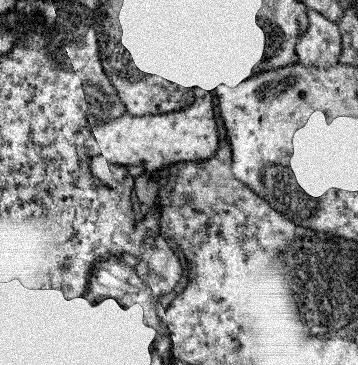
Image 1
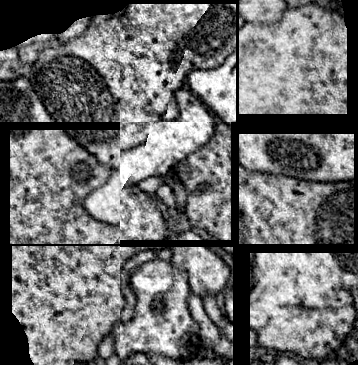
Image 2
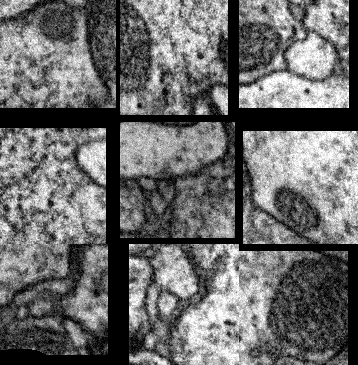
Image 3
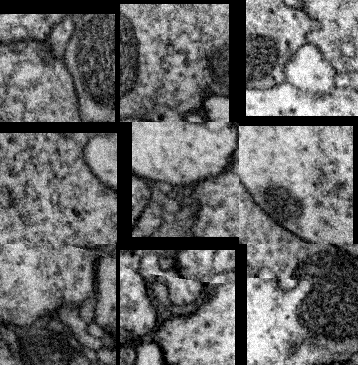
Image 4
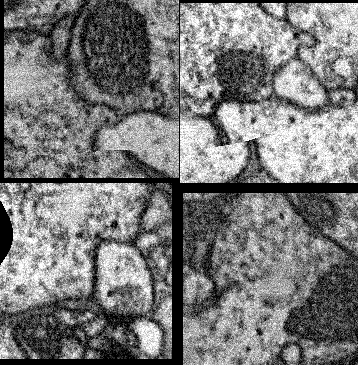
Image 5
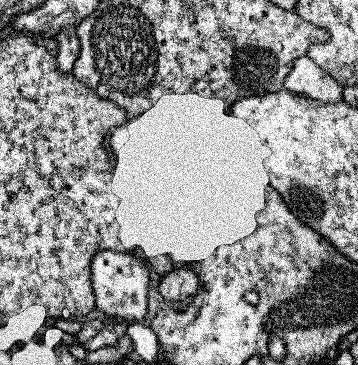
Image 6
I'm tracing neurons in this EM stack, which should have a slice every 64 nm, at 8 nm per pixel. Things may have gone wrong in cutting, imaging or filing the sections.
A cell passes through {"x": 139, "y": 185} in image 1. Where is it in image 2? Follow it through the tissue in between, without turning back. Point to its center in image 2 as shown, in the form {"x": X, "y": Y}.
{"x": 168, "y": 196}

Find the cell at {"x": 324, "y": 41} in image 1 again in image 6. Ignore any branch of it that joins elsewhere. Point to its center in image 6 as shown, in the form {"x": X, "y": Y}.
{"x": 307, "y": 79}

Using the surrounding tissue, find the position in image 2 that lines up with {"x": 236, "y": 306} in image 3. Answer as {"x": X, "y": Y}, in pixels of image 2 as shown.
{"x": 289, "y": 276}

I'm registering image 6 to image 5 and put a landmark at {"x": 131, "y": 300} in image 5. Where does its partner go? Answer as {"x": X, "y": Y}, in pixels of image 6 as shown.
{"x": 126, "y": 311}

